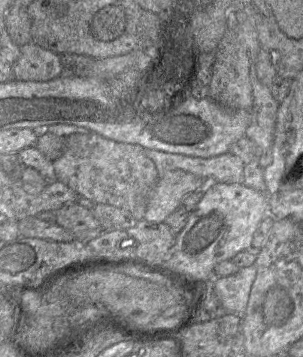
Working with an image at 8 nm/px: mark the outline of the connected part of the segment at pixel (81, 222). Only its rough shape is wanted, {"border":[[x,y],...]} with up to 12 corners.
{"border":[[77,202],[55,214],[56,223],[87,242],[104,232]]}

